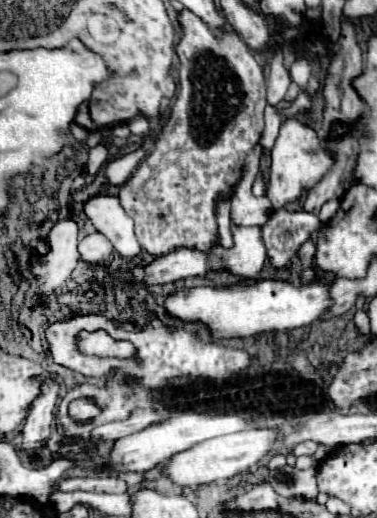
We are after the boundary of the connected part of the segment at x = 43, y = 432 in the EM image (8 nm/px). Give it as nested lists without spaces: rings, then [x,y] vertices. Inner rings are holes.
[[[50,374],[36,376],[36,380],[40,380],[40,396],[36,396],[36,400],[32,400],[28,408],[22,436],[24,436],[24,448],[36,452],[42,464],[50,464],[52,458],[44,446],[44,440],[50,436],[54,408],[60,398],[60,384]]]

